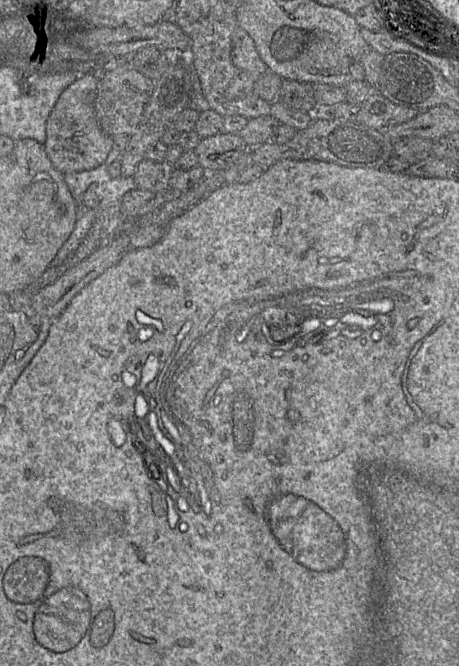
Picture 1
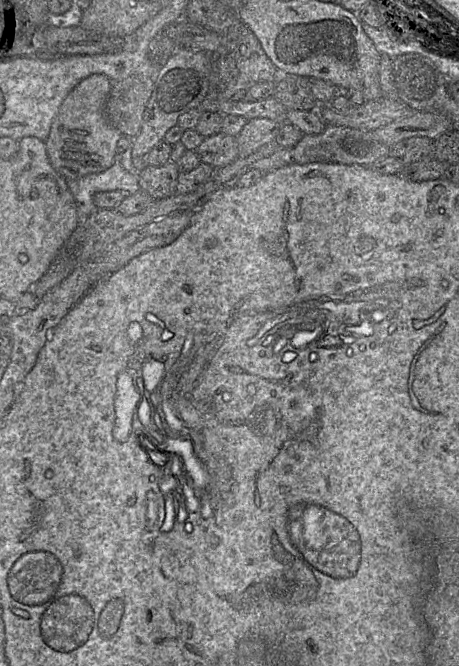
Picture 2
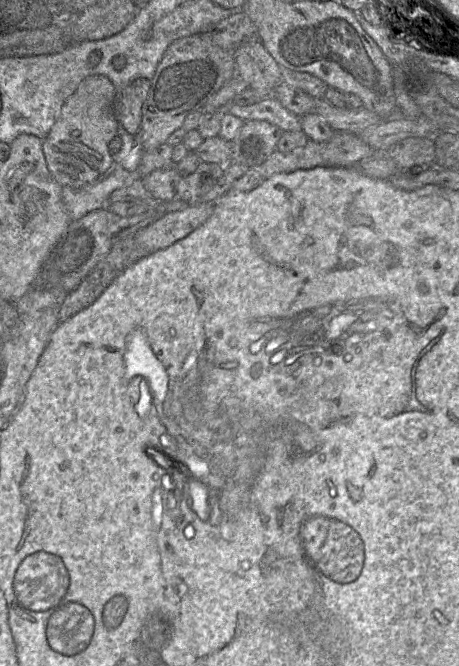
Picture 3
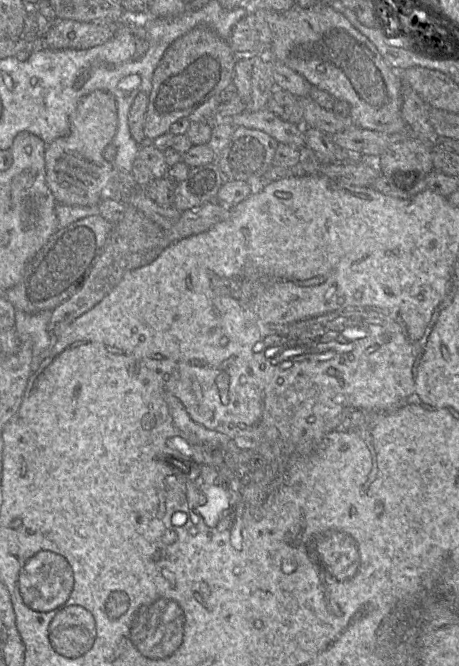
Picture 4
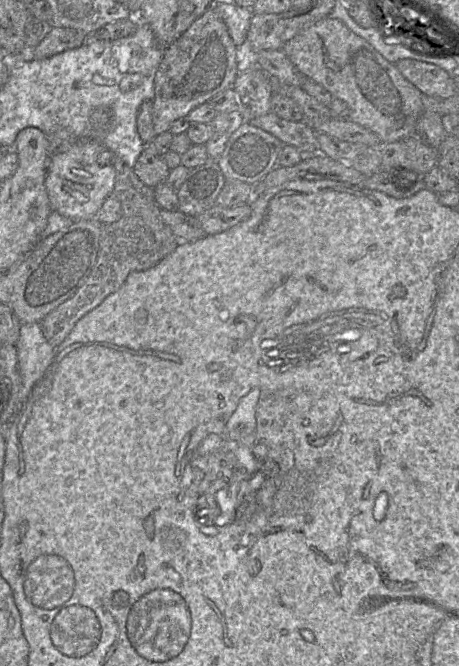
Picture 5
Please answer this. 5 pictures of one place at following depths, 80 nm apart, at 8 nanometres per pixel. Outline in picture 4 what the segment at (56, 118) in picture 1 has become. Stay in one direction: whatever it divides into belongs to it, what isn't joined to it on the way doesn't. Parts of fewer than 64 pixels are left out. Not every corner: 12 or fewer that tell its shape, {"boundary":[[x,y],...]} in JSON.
{"boundary":[[95,90],[45,150],[58,204],[100,203],[117,104]]}

